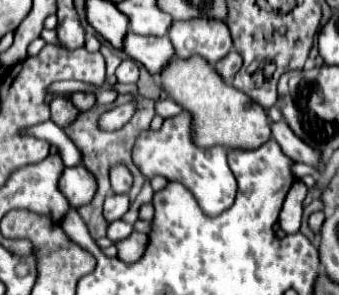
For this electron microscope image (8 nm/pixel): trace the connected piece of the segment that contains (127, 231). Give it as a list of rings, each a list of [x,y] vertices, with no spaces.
[[[119,219],[119,221],[113,221],[113,223],[109,225],[107,237],[109,237],[113,243],[117,243],[117,241],[127,239],[131,233],[133,233],[133,225],[131,225],[131,223],[125,223],[125,221]]]

